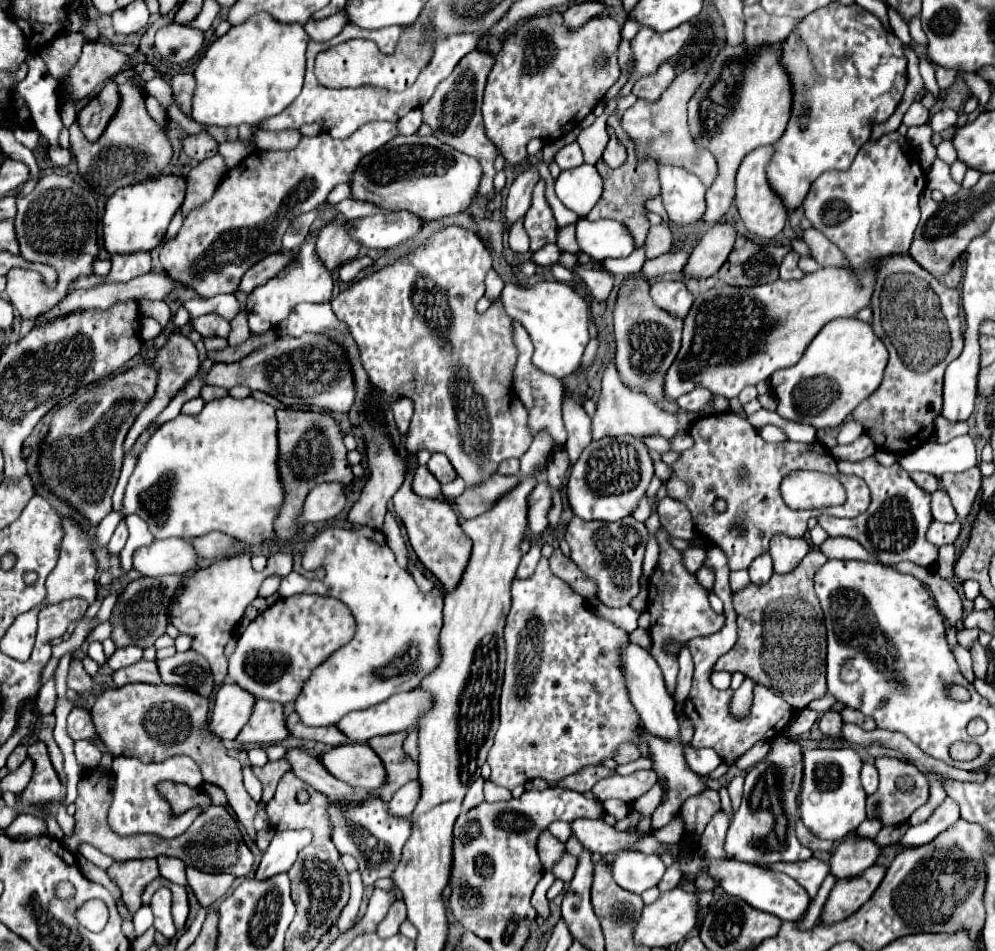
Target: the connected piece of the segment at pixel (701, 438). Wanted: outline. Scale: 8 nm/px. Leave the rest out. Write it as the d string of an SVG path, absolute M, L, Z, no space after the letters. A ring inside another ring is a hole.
M730 412L698 418L690 426L694 448L684 450L680 460L672 464L674 476L666 482L668 496L684 502L694 516L694 524L712 544L722 548L728 556L732 570L748 568L754 558L766 554L770 540L776 534L802 538L806 534L806 522L812 516L832 514L838 518L856 518L870 504L870 492L864 480L858 476L838 476L846 488L846 502L834 508L794 512L780 496L780 480L792 470L818 470L828 474L836 472L836 460L826 446L820 442L798 444L798 442L766 442L748 420L738 418ZM722 498L726 502L724 512L716 512L712 504Z

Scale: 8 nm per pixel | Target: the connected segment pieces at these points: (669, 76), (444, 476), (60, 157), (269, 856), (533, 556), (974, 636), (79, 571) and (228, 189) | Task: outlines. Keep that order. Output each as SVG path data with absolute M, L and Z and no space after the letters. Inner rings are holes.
M662 64L658 68L658 72L650 74L650 76L640 76L632 88L632 94L638 98L648 98L648 100L658 100L660 94L670 86L670 82L674 80L674 68L670 64Z
M434 452L432 458L428 460L428 470L440 480L440 482L450 482L454 480L456 472L454 472L454 466L450 464L450 460L446 456L442 456L440 452Z
M58 148L58 150L50 150L48 152L48 156L50 156L50 160L56 164L56 166L68 166L70 162L72 162L72 154L68 152L68 150L64 150L64 148Z
M308 829L278 830L262 856L262 862L256 870L256 878L264 880L280 872L288 872L294 864L300 850L312 840L312 833Z
M534 542L534 544L530 546L530 550L522 556L520 566L518 566L516 571L516 577L520 580L528 578L528 576L534 572L538 560L540 560L540 546Z
M967 629L957 632L958 642L965 648L969 648L972 643L979 638L979 629Z
M62 520L64 524L64 540L60 548L60 560L56 568L46 578L46 600L44 606L64 602L68 598L84 598L90 604L96 600L96 558L88 546L88 536L80 532L80 528L72 520Z
M370 122L358 128L358 132L350 134L346 140L336 140L328 132L322 132L314 138L302 136L294 150L252 152L222 178L210 202L188 214L176 238L162 244L160 262L164 266L164 272L170 276L170 280L192 288L202 298L234 294L240 284L240 278L248 268L252 268L268 254L282 250L280 238L296 216L318 208L318 204L324 204L336 184L350 182L350 172L358 168L358 160L362 160L362 156L374 152L374 148L382 148L382 144L386 144L386 140L392 140L396 134L398 122Z

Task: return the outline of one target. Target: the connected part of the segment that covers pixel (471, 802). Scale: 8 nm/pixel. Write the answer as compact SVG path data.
M478 778L478 780L476 780L472 786L470 786L470 790L468 790L466 798L464 798L464 806L462 806L462 810L464 810L464 812L468 812L470 808L476 808L476 804L484 802L482 784L484 784L484 780L482 780L482 778Z

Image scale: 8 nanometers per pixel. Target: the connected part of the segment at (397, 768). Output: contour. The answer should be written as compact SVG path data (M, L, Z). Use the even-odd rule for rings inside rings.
M398 732L388 736L376 736L368 742L368 746L382 758L386 766L386 774L388 774L386 784L378 792L372 792L380 796L384 802L388 802L398 788L402 788L406 782L418 776L418 772L412 772L412 758L404 752L406 736L408 732Z

